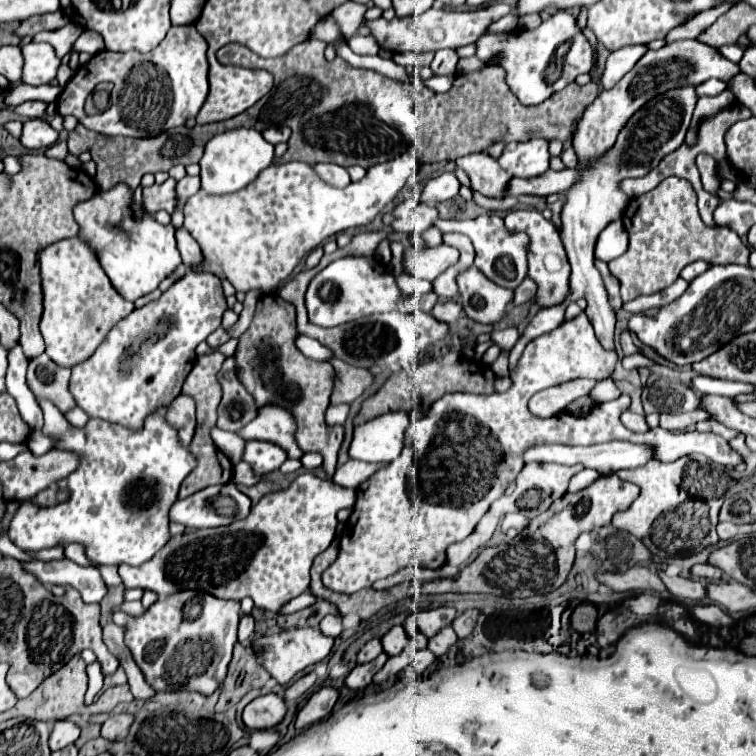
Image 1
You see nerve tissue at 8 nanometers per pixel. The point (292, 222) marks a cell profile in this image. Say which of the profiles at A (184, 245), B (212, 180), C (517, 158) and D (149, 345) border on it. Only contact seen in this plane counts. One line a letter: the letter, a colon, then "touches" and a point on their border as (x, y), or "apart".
A: touches (197, 243)
B: touches (243, 188)
C: apart
D: touches (205, 272)

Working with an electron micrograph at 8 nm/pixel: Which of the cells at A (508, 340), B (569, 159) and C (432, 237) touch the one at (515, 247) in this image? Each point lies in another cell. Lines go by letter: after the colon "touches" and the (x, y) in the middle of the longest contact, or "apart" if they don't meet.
A: apart
B: apart
C: touches (439, 228)

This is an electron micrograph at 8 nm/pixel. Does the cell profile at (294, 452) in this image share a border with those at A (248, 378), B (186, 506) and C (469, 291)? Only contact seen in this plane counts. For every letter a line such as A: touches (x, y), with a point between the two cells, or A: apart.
A: touches (297, 426)
B: apart
C: apart

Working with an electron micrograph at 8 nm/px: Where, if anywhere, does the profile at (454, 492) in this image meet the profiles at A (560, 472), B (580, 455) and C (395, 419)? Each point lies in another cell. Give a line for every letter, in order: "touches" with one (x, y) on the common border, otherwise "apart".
A: touches (519, 472)
B: touches (588, 445)
C: touches (405, 445)

